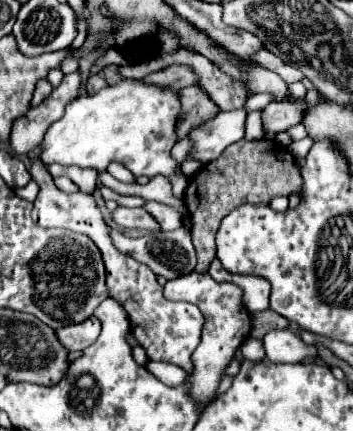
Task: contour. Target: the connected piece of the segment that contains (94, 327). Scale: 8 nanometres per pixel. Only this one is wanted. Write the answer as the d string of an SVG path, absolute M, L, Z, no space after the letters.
M91 316L81 324L73 324L73 326L65 326L61 330L57 330L57 336L69 352L75 352L75 350L83 350L89 344L93 344L97 340L99 332L101 332L101 322L99 322L99 318Z

